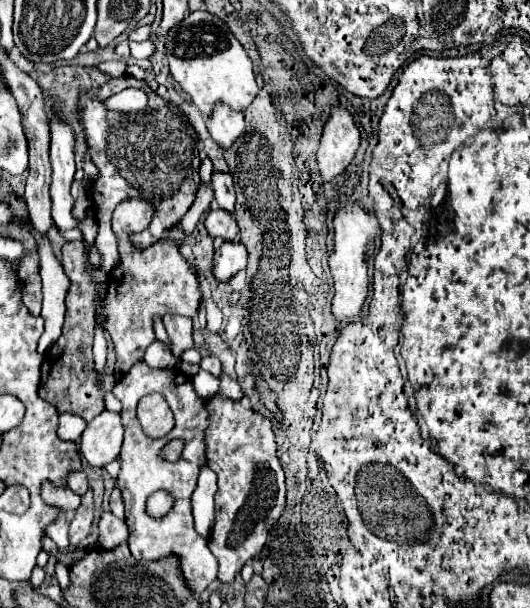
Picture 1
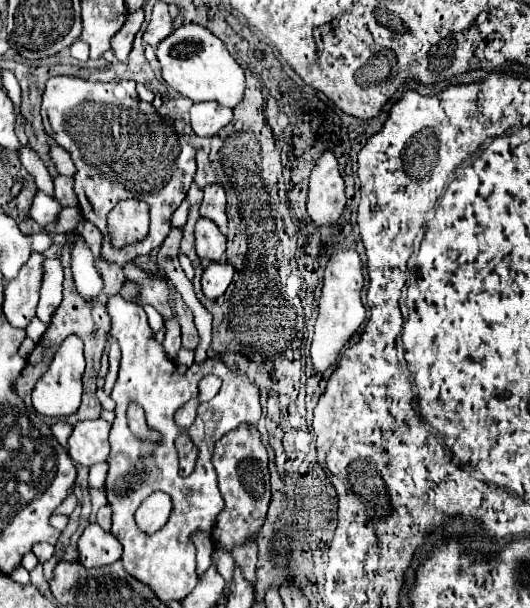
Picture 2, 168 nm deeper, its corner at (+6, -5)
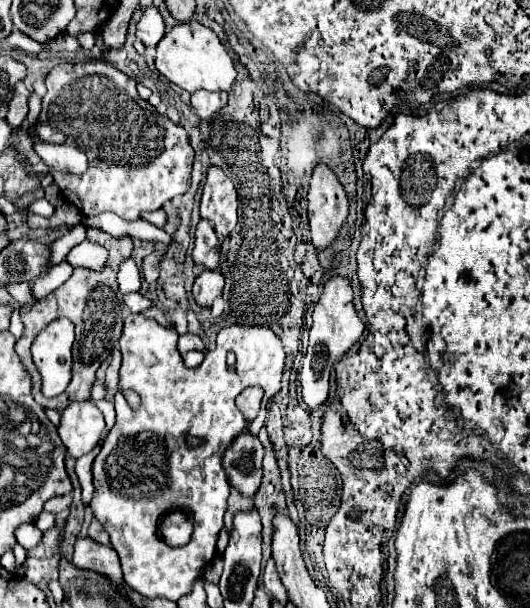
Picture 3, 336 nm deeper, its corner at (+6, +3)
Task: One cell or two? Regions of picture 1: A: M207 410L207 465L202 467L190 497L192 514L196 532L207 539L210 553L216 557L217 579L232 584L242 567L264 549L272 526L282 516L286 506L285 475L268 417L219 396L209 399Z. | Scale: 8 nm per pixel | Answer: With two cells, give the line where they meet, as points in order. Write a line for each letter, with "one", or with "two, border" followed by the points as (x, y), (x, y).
A: two, border (207, 464), (216, 476), (214, 521), (208, 539)

